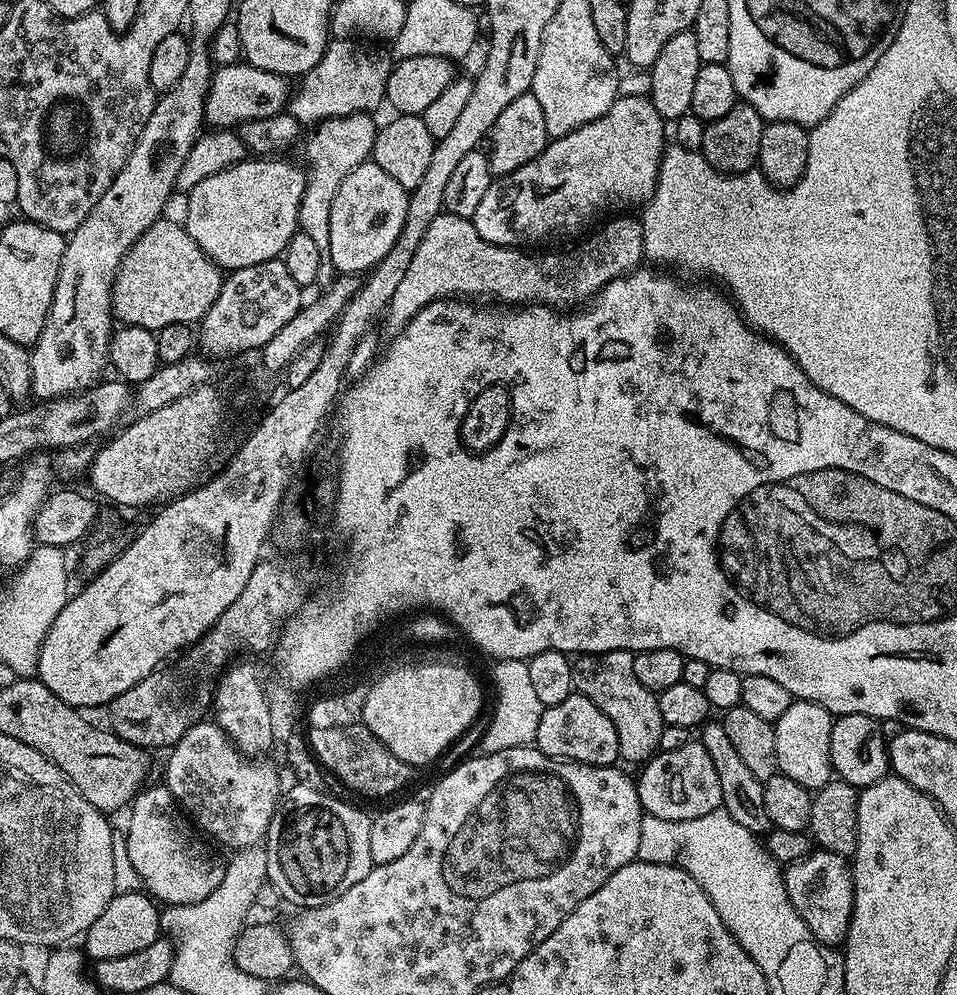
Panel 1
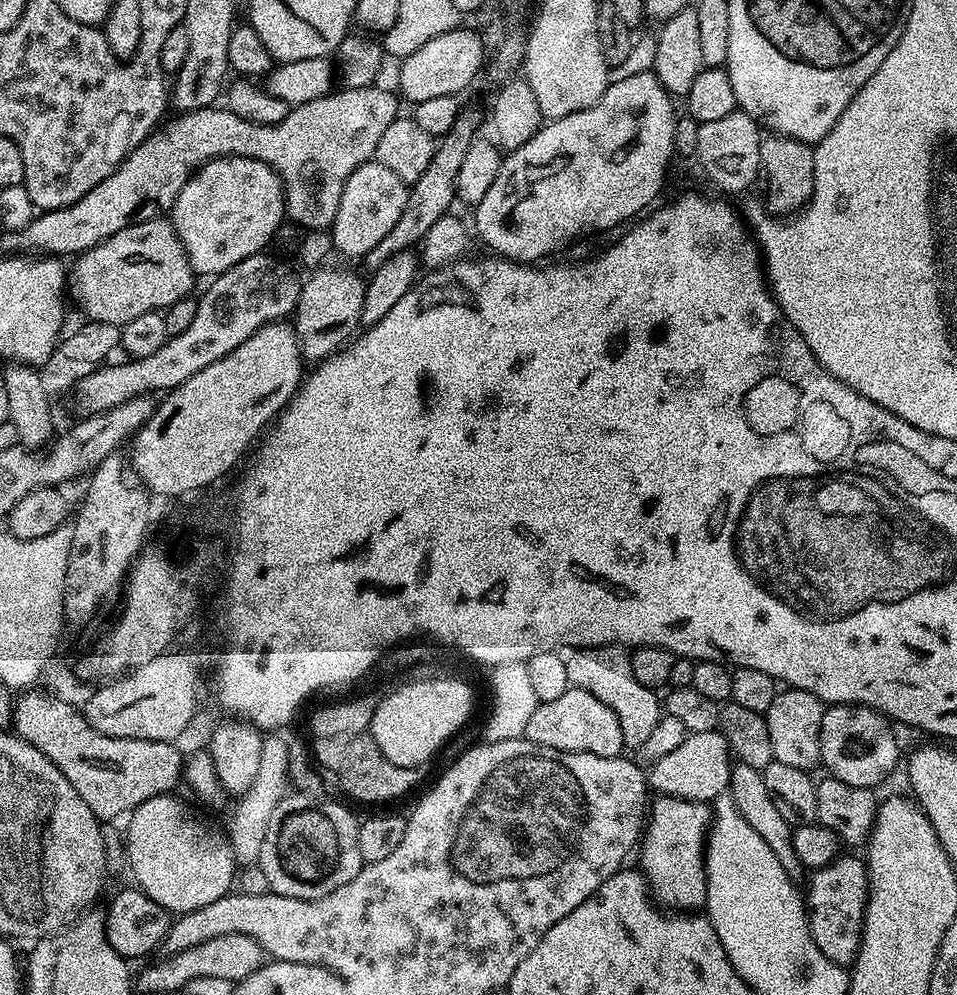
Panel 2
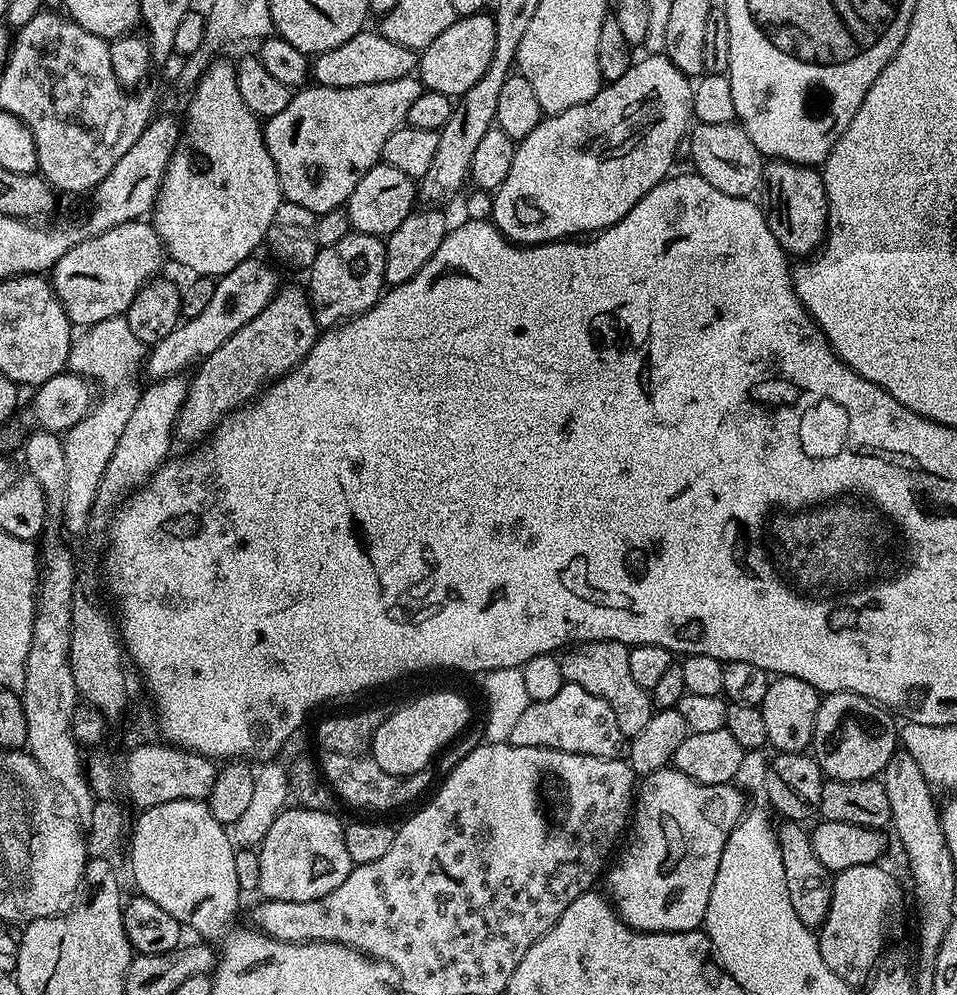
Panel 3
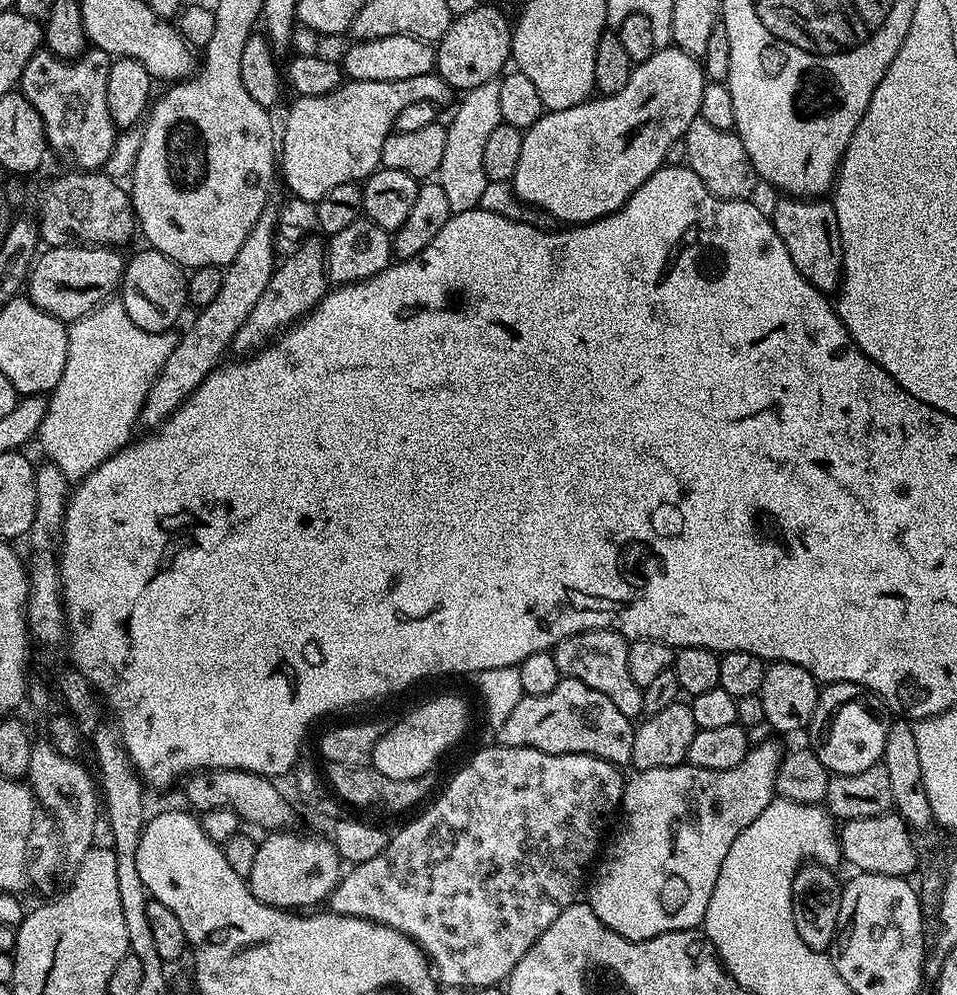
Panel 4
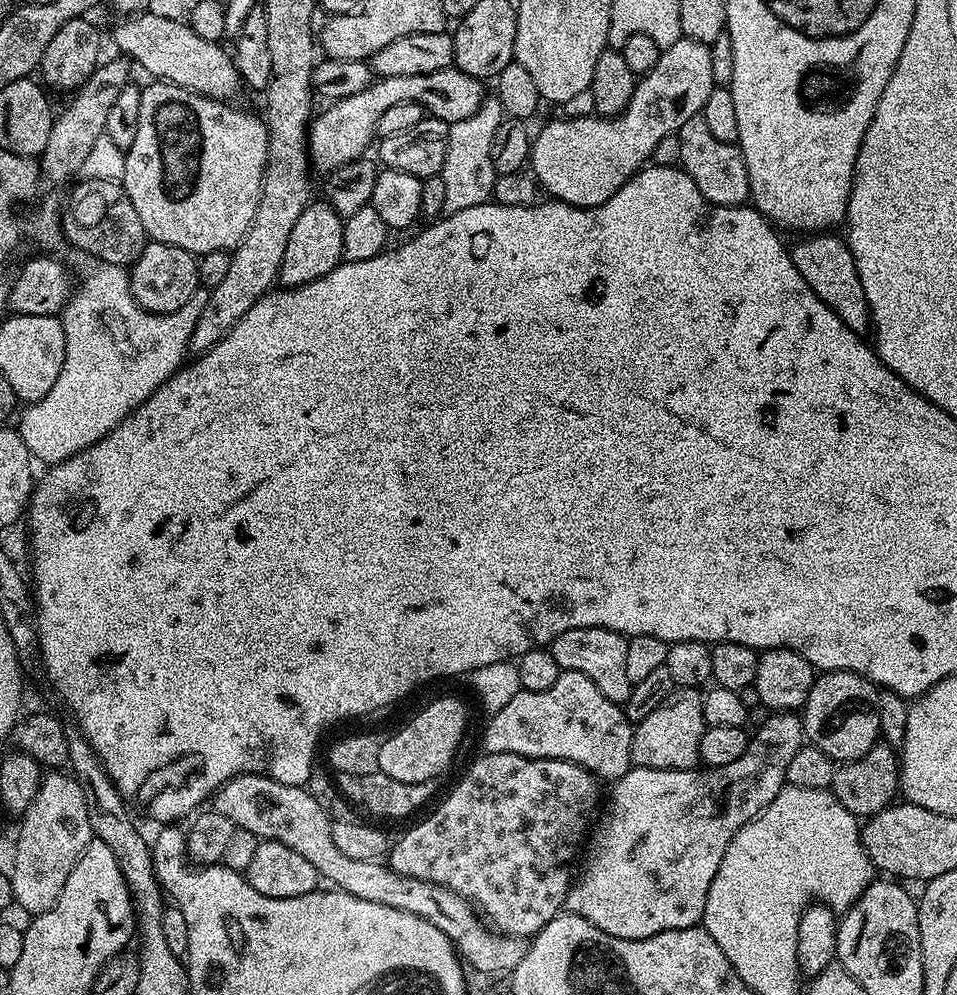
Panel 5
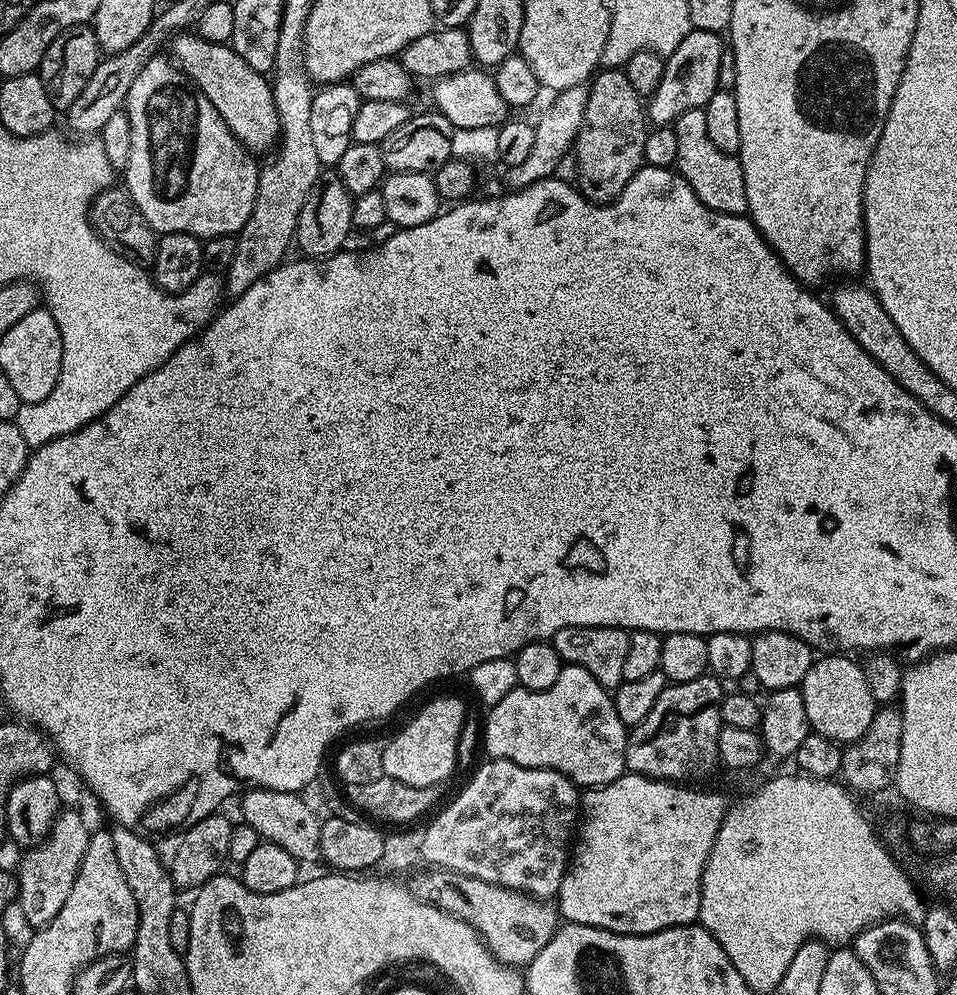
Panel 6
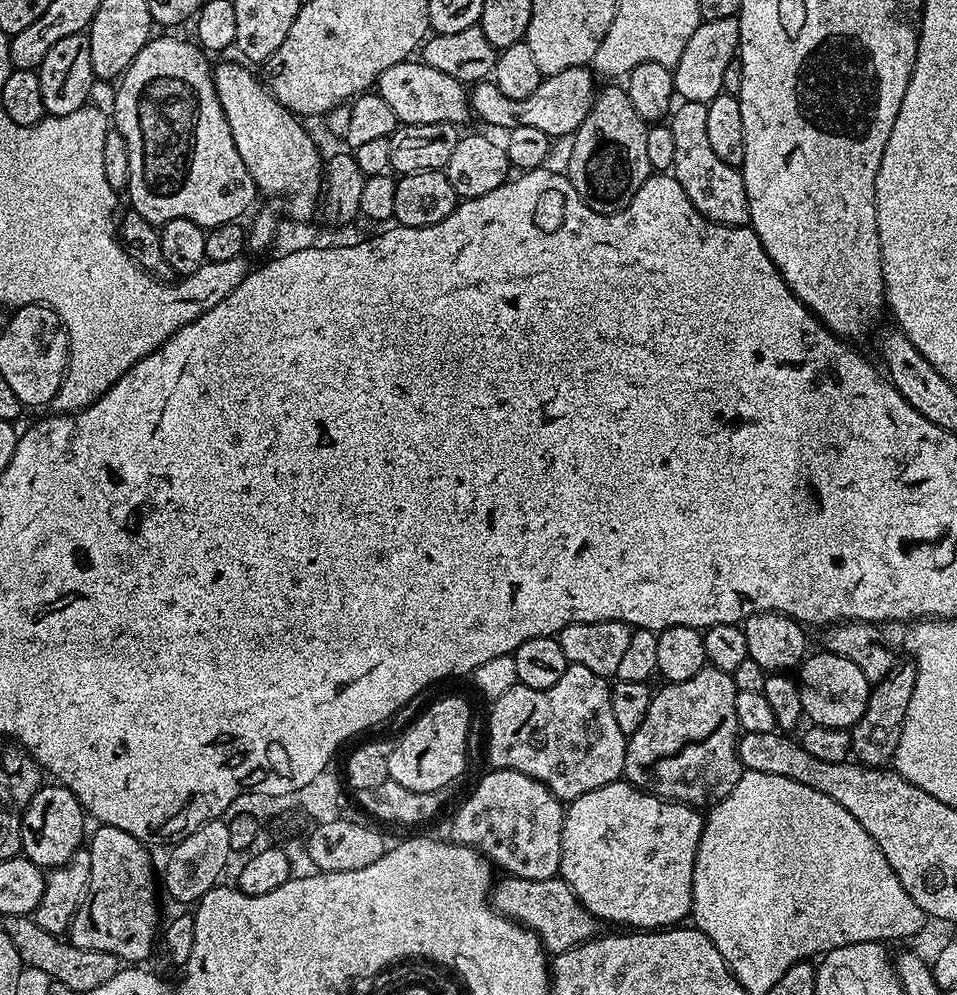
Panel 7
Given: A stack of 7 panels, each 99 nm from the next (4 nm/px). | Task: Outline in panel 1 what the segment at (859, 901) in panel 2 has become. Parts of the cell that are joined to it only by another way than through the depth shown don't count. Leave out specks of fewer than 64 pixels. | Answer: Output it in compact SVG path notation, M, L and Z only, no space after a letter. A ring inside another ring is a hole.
M813 850L806 858L787 865L783 873L786 894L794 910L798 910L802 922L806 922L810 934L814 934L819 944L843 945L848 938L854 902L852 869L849 861L833 852Z

